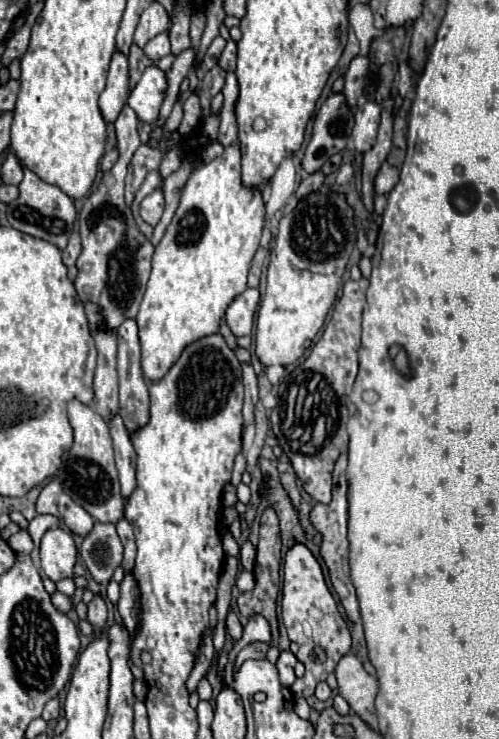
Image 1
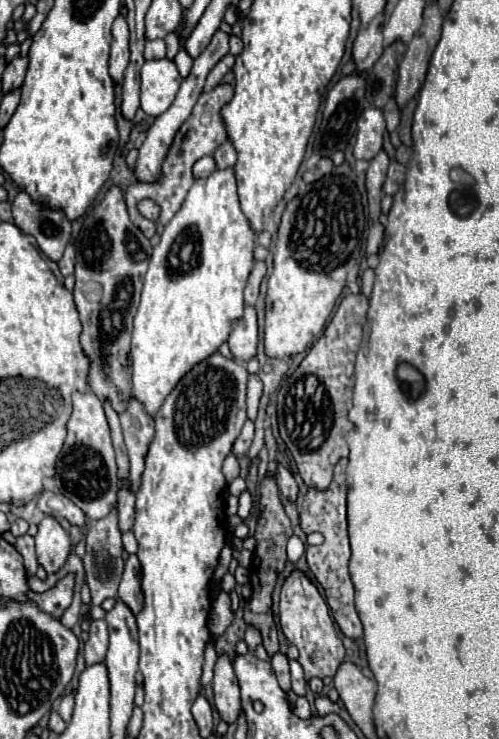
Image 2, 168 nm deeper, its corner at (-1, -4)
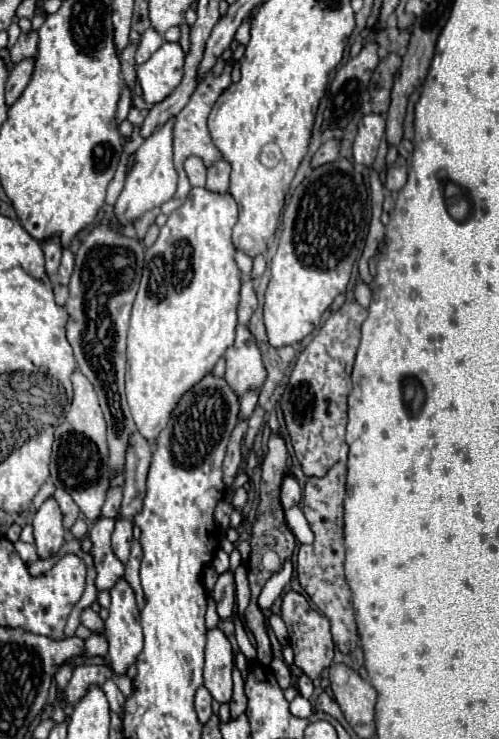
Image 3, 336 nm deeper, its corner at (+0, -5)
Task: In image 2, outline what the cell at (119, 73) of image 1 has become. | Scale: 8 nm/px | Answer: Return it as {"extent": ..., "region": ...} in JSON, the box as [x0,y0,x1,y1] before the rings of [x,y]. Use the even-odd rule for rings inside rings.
{"extent":[110,15,130,83],"region":[[[120,15],[112,25],[112,51],[110,51],[110,77],[114,83],[124,81],[124,71],[130,61],[128,51],[128,25],[126,19]]]}

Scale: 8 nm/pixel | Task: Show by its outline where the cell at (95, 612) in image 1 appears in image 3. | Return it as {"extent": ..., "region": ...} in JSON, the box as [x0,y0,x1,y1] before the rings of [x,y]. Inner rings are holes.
{"extent":[65,666,111,706],"region":[[[79,666],[73,668],[73,676],[65,688],[67,702],[75,706],[91,686],[101,686],[111,676],[109,666]]]}

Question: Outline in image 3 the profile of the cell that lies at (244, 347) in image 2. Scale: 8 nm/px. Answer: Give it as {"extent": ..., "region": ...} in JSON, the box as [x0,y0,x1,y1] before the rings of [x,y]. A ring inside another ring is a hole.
{"extent":[225,328,267,398],"region":[[[237,328],[235,344],[225,352],[225,362],[225,382],[239,398],[249,390],[261,390],[267,378],[267,370],[249,328]]]}

